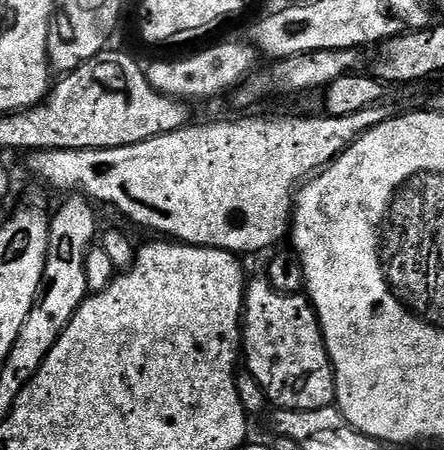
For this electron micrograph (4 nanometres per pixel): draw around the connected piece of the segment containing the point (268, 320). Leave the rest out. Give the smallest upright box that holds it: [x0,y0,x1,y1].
[241,277,335,411]

